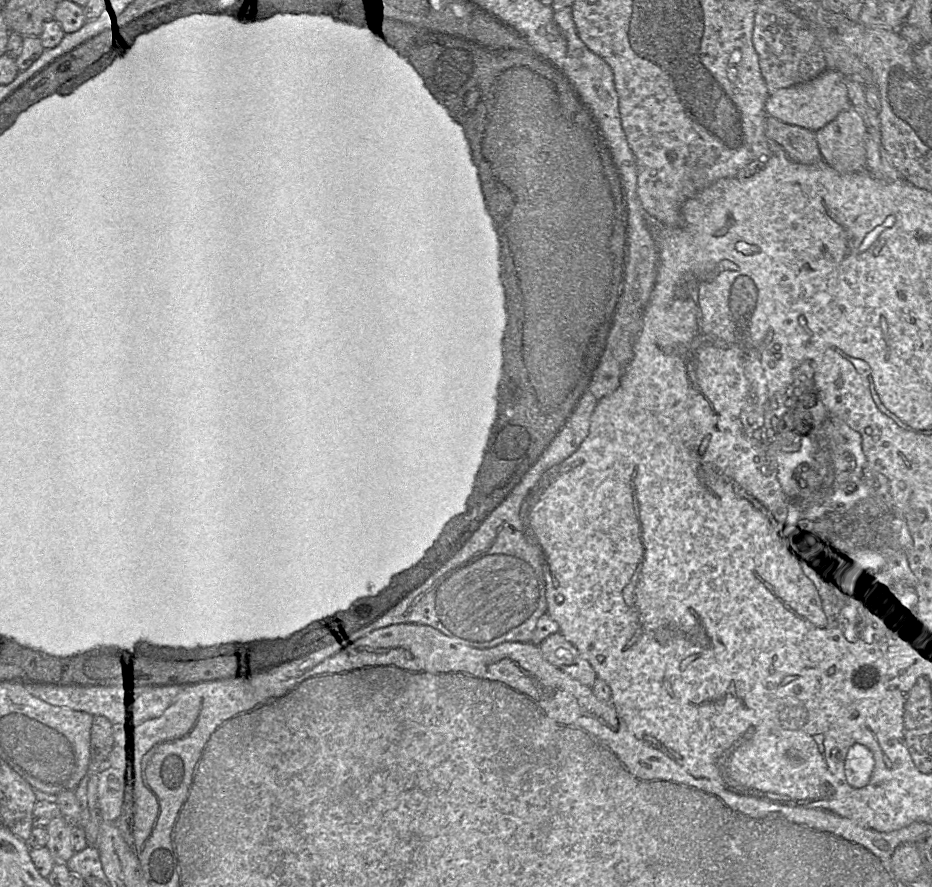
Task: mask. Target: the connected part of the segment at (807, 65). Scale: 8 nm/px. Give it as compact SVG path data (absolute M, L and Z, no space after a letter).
M757 2L753 45L769 94L814 79L827 69L819 41L805 20L784 4Z

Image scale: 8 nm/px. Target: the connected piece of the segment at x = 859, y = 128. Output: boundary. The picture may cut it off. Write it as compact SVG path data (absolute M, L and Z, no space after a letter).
M852 106L815 132L823 161L840 173L867 171L867 126Z

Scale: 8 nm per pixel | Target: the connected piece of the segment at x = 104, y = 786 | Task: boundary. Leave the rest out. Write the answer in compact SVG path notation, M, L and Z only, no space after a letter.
M112 768L92 773L97 775L97 807L102 820L105 822L115 822L121 812L121 794L126 779Z

